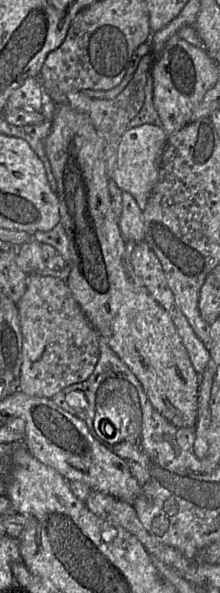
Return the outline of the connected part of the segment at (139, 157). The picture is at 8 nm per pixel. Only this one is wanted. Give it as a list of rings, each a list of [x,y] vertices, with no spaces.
[[[143,124],[128,128],[123,134],[117,150],[117,162],[111,175],[119,189],[131,194],[143,210],[158,181],[161,156],[169,135],[162,127]]]

